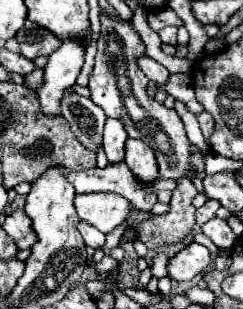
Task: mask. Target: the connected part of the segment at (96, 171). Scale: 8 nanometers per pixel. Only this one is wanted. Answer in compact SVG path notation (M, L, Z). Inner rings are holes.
M108 164L102 168L90 168L90 170L64 170L66 180L72 182L76 188L76 194L88 194L88 192L114 192L132 202L138 210L150 214L150 210L156 204L156 194L146 192L140 188L140 180L134 178L134 174L128 170L126 164Z

